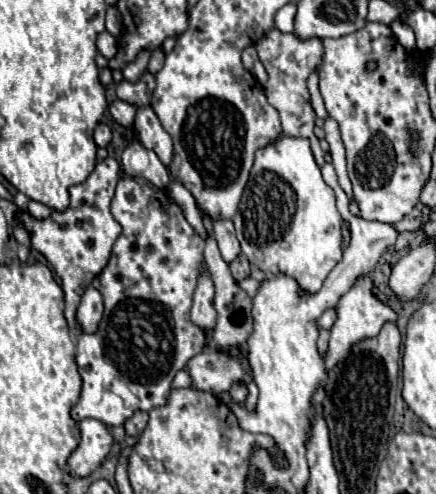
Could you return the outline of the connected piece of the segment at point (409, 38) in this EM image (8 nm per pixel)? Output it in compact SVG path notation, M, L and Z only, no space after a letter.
M398 20L398 22L400 22L400 44L402 44L408 52L414 52L414 50L416 50L414 30L412 30L408 24L404 24L402 20Z

